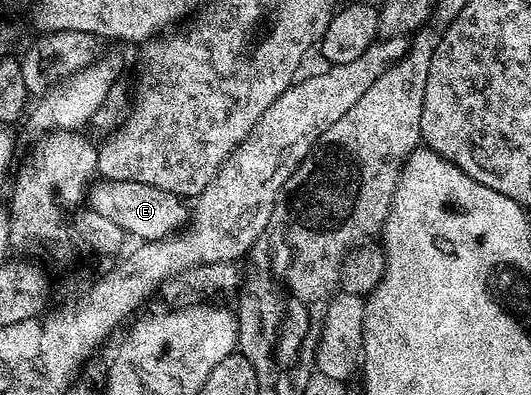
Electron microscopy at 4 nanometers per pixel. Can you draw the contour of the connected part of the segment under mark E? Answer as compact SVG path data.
M103 178L97 181L97 184L95 181L87 189L87 207L116 222L129 237L137 236L137 241L147 242L166 238L181 231L190 219L190 208L183 196L175 196L172 192L158 190L158 186L146 186L142 182Z

